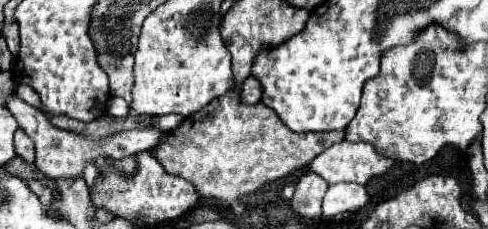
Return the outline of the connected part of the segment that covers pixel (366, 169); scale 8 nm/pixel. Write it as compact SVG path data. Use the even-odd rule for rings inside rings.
M341 141L317 155L309 163L309 171L321 175L329 185L345 181L365 185L371 177L387 173L391 165L393 159L379 155L371 145Z

